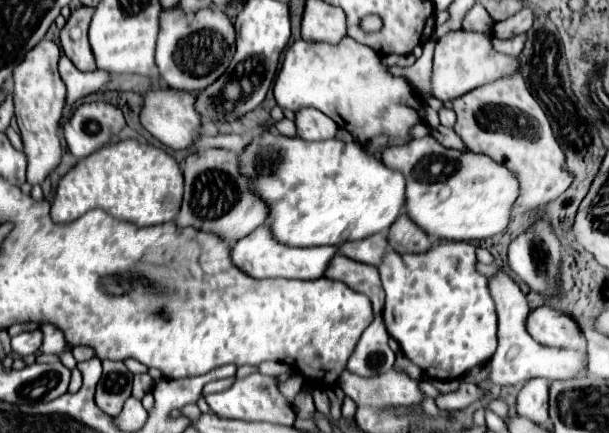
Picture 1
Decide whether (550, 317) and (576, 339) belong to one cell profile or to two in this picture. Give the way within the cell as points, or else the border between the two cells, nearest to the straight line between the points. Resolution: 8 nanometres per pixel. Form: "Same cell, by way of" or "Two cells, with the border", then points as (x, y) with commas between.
Same cell, by way of (565, 338)

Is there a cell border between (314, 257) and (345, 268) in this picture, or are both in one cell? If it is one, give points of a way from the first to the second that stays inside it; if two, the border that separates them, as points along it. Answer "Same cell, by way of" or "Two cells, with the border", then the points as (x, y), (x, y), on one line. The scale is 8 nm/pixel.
Two cells, with the border (324, 277), (324, 272), (326, 272), (326, 268), (328, 268), (330, 260), (333, 260), (334, 256), (338, 253)

